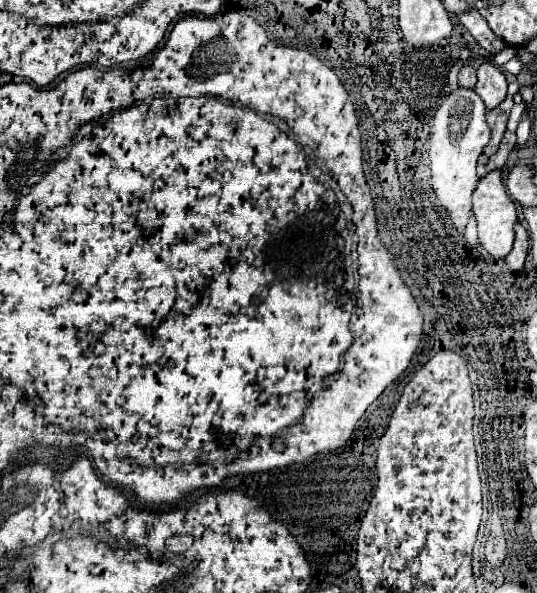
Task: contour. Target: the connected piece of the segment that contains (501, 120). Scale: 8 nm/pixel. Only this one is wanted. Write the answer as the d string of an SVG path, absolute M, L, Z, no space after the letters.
M507 96L497 108L493 108L493 110L487 112L487 124L489 124L489 128L491 128L491 140L489 140L489 144L485 146L485 150L483 150L487 156L495 154L497 148L499 148L499 142L503 140L511 106L513 106L513 98Z

